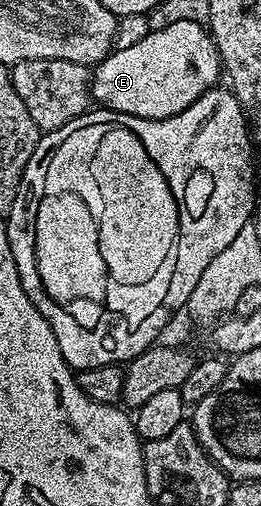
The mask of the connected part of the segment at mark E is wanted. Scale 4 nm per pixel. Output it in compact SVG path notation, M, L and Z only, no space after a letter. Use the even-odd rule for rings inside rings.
M180 20L171 24L155 27L147 36L140 38L136 46L128 46L128 50L114 48L93 69L90 78L91 97L101 107L110 108L120 114L132 114L136 118L163 120L180 114L180 110L188 110L196 98L200 98L208 89L219 83L220 61L218 47L209 31L196 21Z

